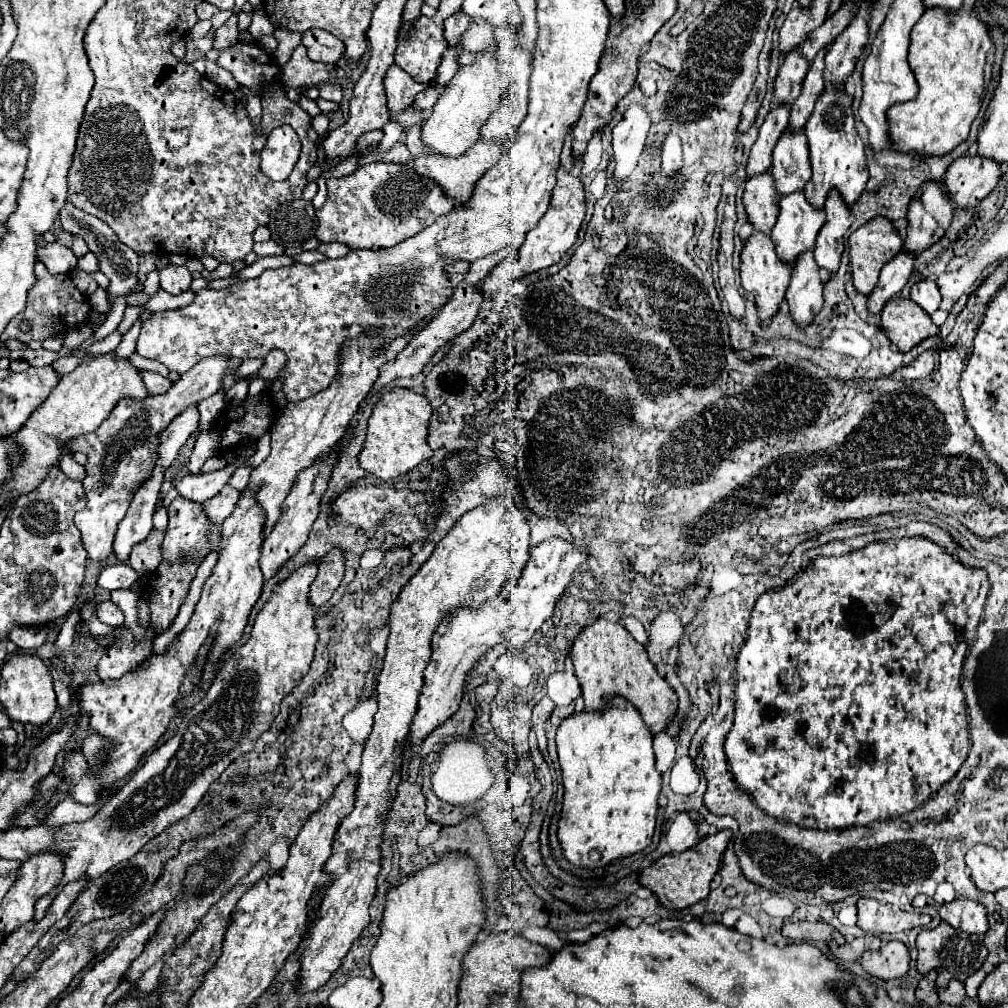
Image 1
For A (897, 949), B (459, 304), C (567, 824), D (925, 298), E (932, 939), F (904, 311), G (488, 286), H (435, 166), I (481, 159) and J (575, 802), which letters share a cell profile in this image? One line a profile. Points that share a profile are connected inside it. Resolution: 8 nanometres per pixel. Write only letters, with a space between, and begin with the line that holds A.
A
B
C J
D
E
F
G
H I

